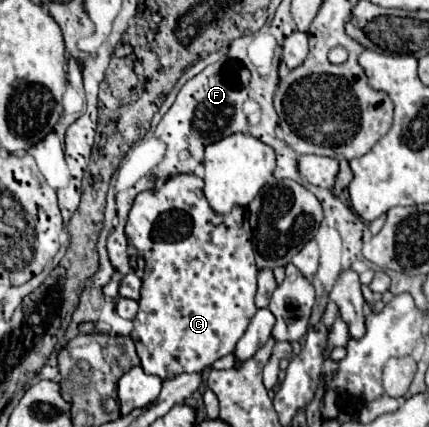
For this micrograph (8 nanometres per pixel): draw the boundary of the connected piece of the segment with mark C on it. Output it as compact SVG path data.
M177 174L153 192L141 192L135 198L125 232L129 242L135 244L145 258L139 312L133 320L133 342L141 358L141 368L147 374L169 380L183 372L201 372L215 360L231 354L257 312L253 302L257 266L253 244L249 242L251 226L247 222L247 210L235 206L227 216L215 214L205 200L203 180L195 174Z

